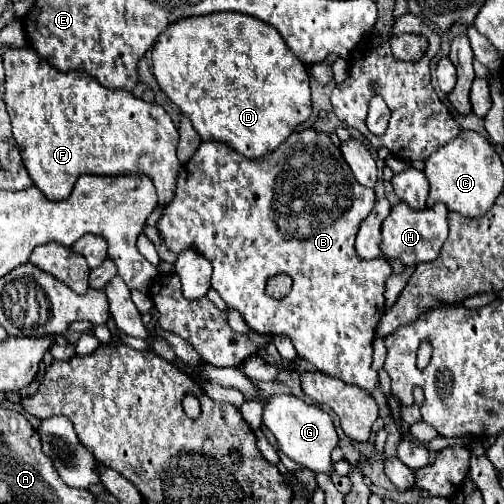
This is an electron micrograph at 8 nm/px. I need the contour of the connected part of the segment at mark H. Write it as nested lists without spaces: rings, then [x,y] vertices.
[[[399,202],[391,208],[391,214],[383,220],[383,242],[381,250],[385,256],[401,260],[405,266],[417,266],[419,262],[433,262],[441,246],[447,238],[447,206],[443,202],[437,202],[433,208],[425,210],[413,210],[405,202]]]

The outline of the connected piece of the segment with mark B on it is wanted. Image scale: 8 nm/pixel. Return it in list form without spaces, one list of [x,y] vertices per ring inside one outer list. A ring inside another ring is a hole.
[[[307,128],[307,130],[303,130],[303,132],[293,132],[293,134],[289,136],[289,140],[285,140],[285,142],[283,142],[277,150],[273,150],[271,154],[267,154],[265,158],[261,158],[261,160],[257,160],[257,162],[247,160],[245,156],[237,154],[235,150],[231,150],[231,148],[229,148],[227,144],[223,144],[223,142],[201,142],[201,146],[199,146],[199,148],[197,148],[197,152],[191,156],[191,160],[189,160],[189,162],[185,162],[185,164],[181,166],[181,170],[179,170],[179,174],[177,174],[177,184],[175,184],[175,196],[173,196],[173,200],[171,200],[169,204],[165,204],[165,206],[163,206],[161,216],[159,216],[159,220],[157,220],[157,230],[159,230],[159,234],[161,234],[163,242],[167,244],[167,248],[169,248],[171,252],[179,254],[179,252],[183,252],[183,250],[187,250],[187,248],[195,248],[201,256],[205,256],[205,258],[211,262],[211,266],[213,266],[213,278],[211,278],[211,286],[213,286],[213,290],[215,290],[215,292],[217,292],[217,294],[219,294],[219,296],[227,302],[227,306],[229,306],[229,308],[233,308],[233,310],[241,312],[241,316],[245,318],[247,326],[249,326],[253,332],[263,334],[263,336],[287,336],[287,338],[291,338],[291,342],[293,342],[293,346],[295,346],[297,354],[299,354],[301,358],[309,360],[311,364],[315,364],[315,368],[317,368],[319,372],[329,374],[329,376],[333,376],[333,378],[341,378],[341,380],[345,380],[345,382],[351,382],[351,384],[357,384],[359,388],[363,388],[363,390],[367,390],[367,392],[371,394],[375,388],[379,388],[379,374],[377,374],[377,370],[373,370],[373,368],[371,368],[371,362],[373,362],[373,338],[375,338],[377,324],[379,324],[379,320],[381,320],[381,316],[383,316],[383,312],[385,312],[383,286],[385,286],[387,276],[393,272],[385,260],[381,260],[381,258],[377,258],[377,260],[363,260],[363,258],[359,258],[359,256],[357,256],[357,252],[355,252],[355,248],[353,248],[353,244],[355,244],[355,236],[357,236],[357,230],[359,230],[359,224],[361,224],[361,220],[365,220],[365,218],[371,214],[373,204],[375,204],[375,192],[373,192],[371,188],[361,186],[361,184],[353,178],[353,174],[351,174],[351,170],[349,170],[349,166],[347,166],[347,162],[345,162],[343,154],[341,154],[341,150],[339,150],[339,148],[331,142],[329,134],[327,134],[327,132],[317,132],[317,130],[313,130],[313,128]],[[277,274],[287,274],[287,276],[291,276],[291,280],[293,280],[293,288],[291,288],[291,292],[289,292],[287,296],[279,298],[279,300],[275,300],[273,296],[269,296],[269,294],[265,292],[267,280],[269,280],[269,278],[273,278],[273,276],[277,276]]]

